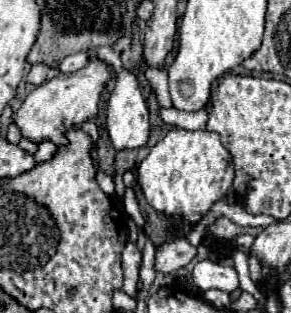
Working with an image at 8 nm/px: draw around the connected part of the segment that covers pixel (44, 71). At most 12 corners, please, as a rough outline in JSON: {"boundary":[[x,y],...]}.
{"boundary":[[35,64],[27,74],[27,82],[39,86],[47,80],[49,68]]}

